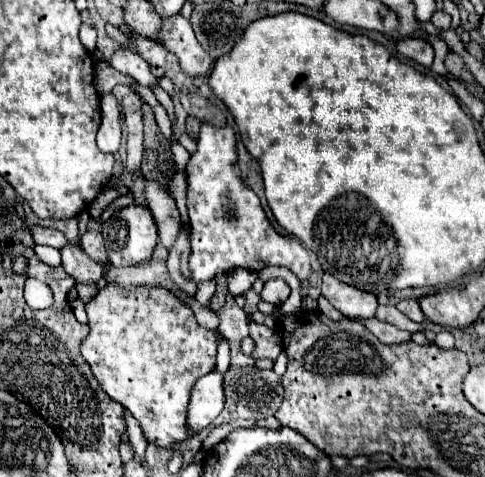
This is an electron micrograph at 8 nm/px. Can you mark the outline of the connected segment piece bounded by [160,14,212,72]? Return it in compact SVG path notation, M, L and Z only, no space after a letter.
M180 14L170 16L162 22L160 44L164 44L180 58L184 72L208 72L212 66L210 54L198 44L190 22Z

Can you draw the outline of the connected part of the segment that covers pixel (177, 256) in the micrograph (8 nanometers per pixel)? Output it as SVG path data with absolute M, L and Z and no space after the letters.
M182 230L174 248L170 250L170 256L168 256L168 270L170 270L170 276L174 278L174 282L186 292L186 294L196 294L198 286L196 282L192 280L190 276L190 268L188 268L188 256L190 256L190 236Z

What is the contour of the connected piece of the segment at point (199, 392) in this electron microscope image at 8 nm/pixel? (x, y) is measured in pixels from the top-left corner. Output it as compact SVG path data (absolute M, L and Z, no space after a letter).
M214 370L206 376L202 376L194 388L190 398L190 410L188 410L188 426L190 432L196 434L212 424L212 420L222 412L224 408L224 374Z

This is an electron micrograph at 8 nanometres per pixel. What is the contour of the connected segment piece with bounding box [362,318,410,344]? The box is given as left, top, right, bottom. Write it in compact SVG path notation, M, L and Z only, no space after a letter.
M370 318L370 320L362 320L362 322L384 344L400 344L400 342L408 342L410 340L410 332L404 332L404 330L388 324L388 322L380 322L378 318Z

